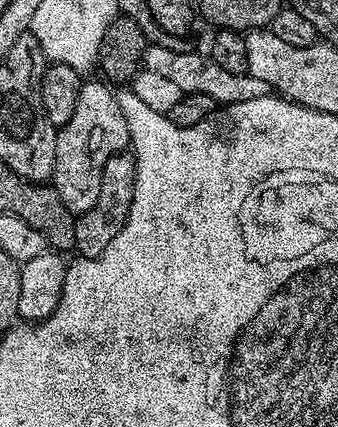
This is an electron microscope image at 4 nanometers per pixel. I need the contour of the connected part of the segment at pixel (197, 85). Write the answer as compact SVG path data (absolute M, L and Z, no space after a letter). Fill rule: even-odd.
M145 44L143 68L156 72L171 79L172 82L186 93L197 93L198 95L210 95L210 99L216 101L217 106L223 107L234 103L246 103L246 99L262 99L269 96L270 90L262 79L254 79L249 73L235 73L218 67L214 59L207 53L194 53L187 51L183 53L173 52L170 47Z

